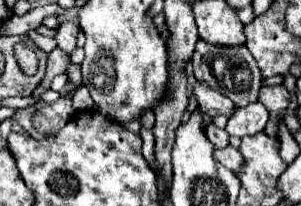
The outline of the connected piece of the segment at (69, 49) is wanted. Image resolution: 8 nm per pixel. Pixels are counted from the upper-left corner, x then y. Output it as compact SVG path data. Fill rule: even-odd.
M65 21L59 25L57 29L57 35L55 35L55 41L57 41L57 47L61 47L65 53L73 53L75 49L75 41L77 41L77 33L79 33L79 27Z

